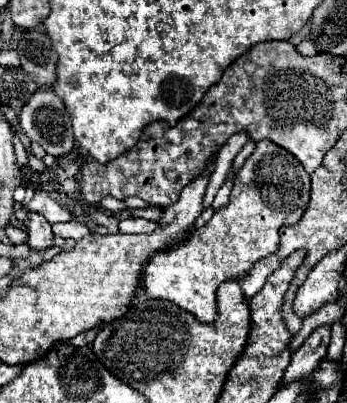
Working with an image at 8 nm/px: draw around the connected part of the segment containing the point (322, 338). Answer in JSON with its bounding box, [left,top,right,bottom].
[281,325,331,385]

